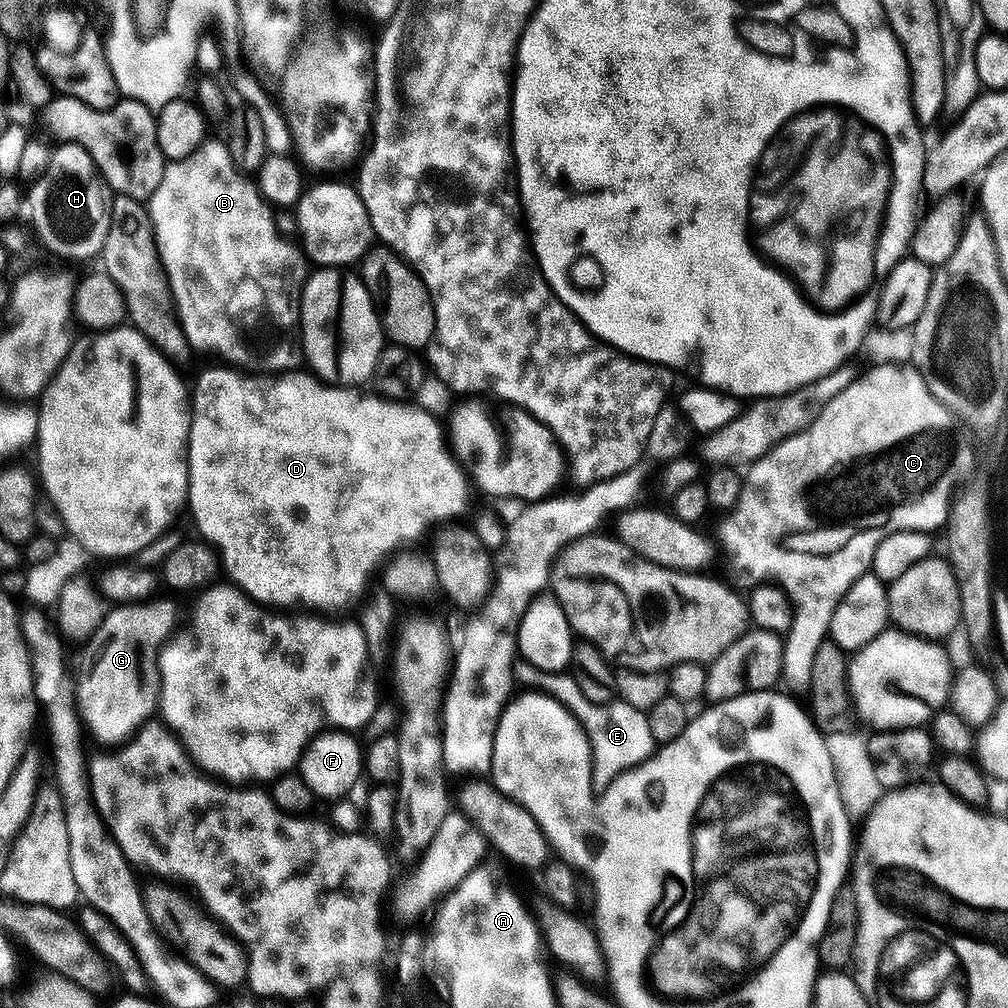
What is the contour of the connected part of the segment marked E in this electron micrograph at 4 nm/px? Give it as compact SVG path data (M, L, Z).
M517 663L514 676L532 690L539 690L555 698L562 706L572 712L572 716L584 728L584 733L592 751L592 790L599 794L607 790L610 782L618 778L628 768L641 764L643 760L653 755L657 747L656 739L650 734L650 722L647 715L639 712L634 706L624 703L619 698L613 698L607 704L590 702L586 694L578 686L575 676L567 671L543 672L533 664Z

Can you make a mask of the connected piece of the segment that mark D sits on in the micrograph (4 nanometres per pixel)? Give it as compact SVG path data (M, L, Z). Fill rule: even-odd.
M219 366L220 368L208 368L196 380L196 389L193 387L190 392L190 411L192 414L192 425L188 435L188 499L186 501L187 511L192 511L192 520L196 523L196 528L201 532L199 535L211 547L218 550L218 559L222 565L222 572L235 587L242 591L258 604L265 606L275 606L280 610L288 610L291 604L305 604L308 610L328 610L324 608L344 608L347 604L355 605L369 587L368 578L372 571L379 569L404 544L407 540L416 540L428 527L431 529L439 522L452 522L468 508L468 488L470 481L463 468L460 467L460 461L452 455L449 445L446 443L446 432L442 427L441 421L435 415L426 410L417 407L412 402L401 402L398 400L389 400L379 394L367 396L364 390L356 386L333 386L320 379L319 376L308 370L293 370L291 372L281 372L279 374L245 374L231 366Z

